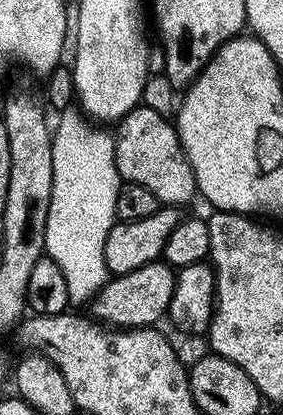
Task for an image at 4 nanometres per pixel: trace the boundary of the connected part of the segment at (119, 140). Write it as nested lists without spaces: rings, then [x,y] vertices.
[[[141,105],[119,120],[116,129],[116,168],[123,182],[150,189],[150,193],[154,193],[154,197],[158,197],[160,204],[166,207],[183,208],[184,203],[197,198],[196,178],[171,118],[159,116]]]

